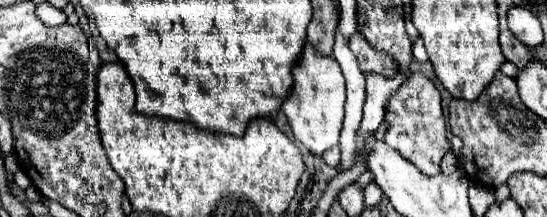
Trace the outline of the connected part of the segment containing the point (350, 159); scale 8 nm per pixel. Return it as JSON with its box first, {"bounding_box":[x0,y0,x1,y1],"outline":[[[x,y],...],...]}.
{"bounding_box":[333,32,365,168],"outline":[[[337,32],[333,58],[339,62],[343,76],[347,80],[347,100],[345,100],[345,122],[341,130],[341,166],[351,168],[355,164],[355,134],[361,124],[363,104],[365,104],[365,76],[359,70],[357,58],[349,50],[349,40]]]}

